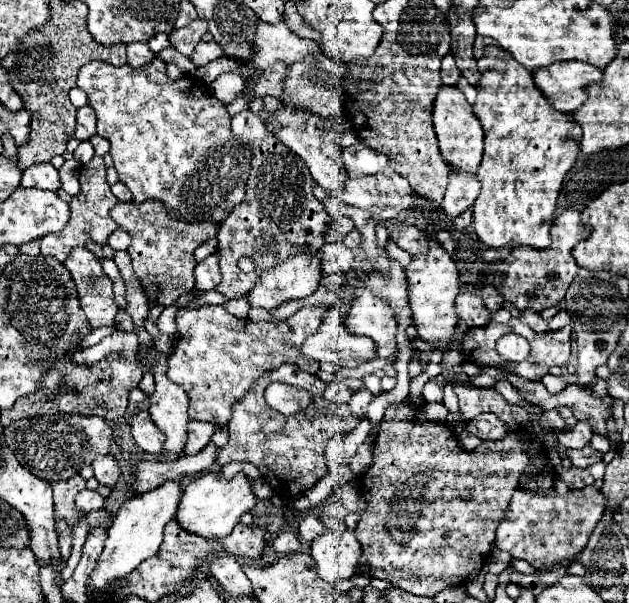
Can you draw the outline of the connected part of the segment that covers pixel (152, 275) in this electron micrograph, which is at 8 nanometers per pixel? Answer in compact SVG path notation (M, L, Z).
M117 203L111 209L111 217L119 227L125 227L133 235L133 243L127 249L133 259L133 271L139 277L151 305L173 305L183 293L193 291L193 251L207 239L217 237L219 225L211 223L187 223L173 219L161 203Z

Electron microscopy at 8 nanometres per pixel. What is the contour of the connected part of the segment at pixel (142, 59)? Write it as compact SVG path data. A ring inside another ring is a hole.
M137 41L137 43L129 43L127 45L127 63L131 67L139 67L145 65L147 61L151 61L155 57L155 53L149 49L149 45L145 41Z

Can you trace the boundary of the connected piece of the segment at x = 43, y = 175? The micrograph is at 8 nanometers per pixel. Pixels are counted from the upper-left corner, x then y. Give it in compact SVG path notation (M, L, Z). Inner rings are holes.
M39 163L23 171L21 187L37 187L45 191L57 191L59 189L59 173L51 163Z

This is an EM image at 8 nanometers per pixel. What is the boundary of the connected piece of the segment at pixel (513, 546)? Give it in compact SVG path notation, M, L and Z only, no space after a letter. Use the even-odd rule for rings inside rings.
M589 485L583 489L569 491L567 495L537 495L533 491L523 491L523 495L513 495L505 516L497 527L495 545L507 551L511 557L525 559L537 569L551 569L553 563L567 559L569 555L579 555L605 511L603 493Z

